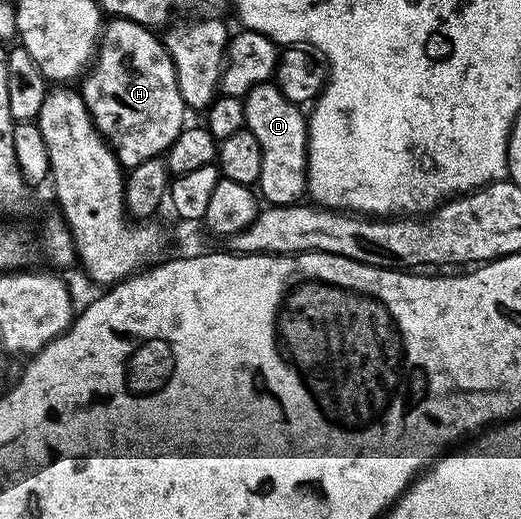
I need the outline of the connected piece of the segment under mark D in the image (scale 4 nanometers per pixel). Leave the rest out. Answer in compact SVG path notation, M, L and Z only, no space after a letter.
M272 80L250 88L242 101L244 125L254 132L258 145L262 147L259 197L270 206L299 203L305 197L308 184L308 120L305 111L300 111L303 109L297 103L286 100Z

